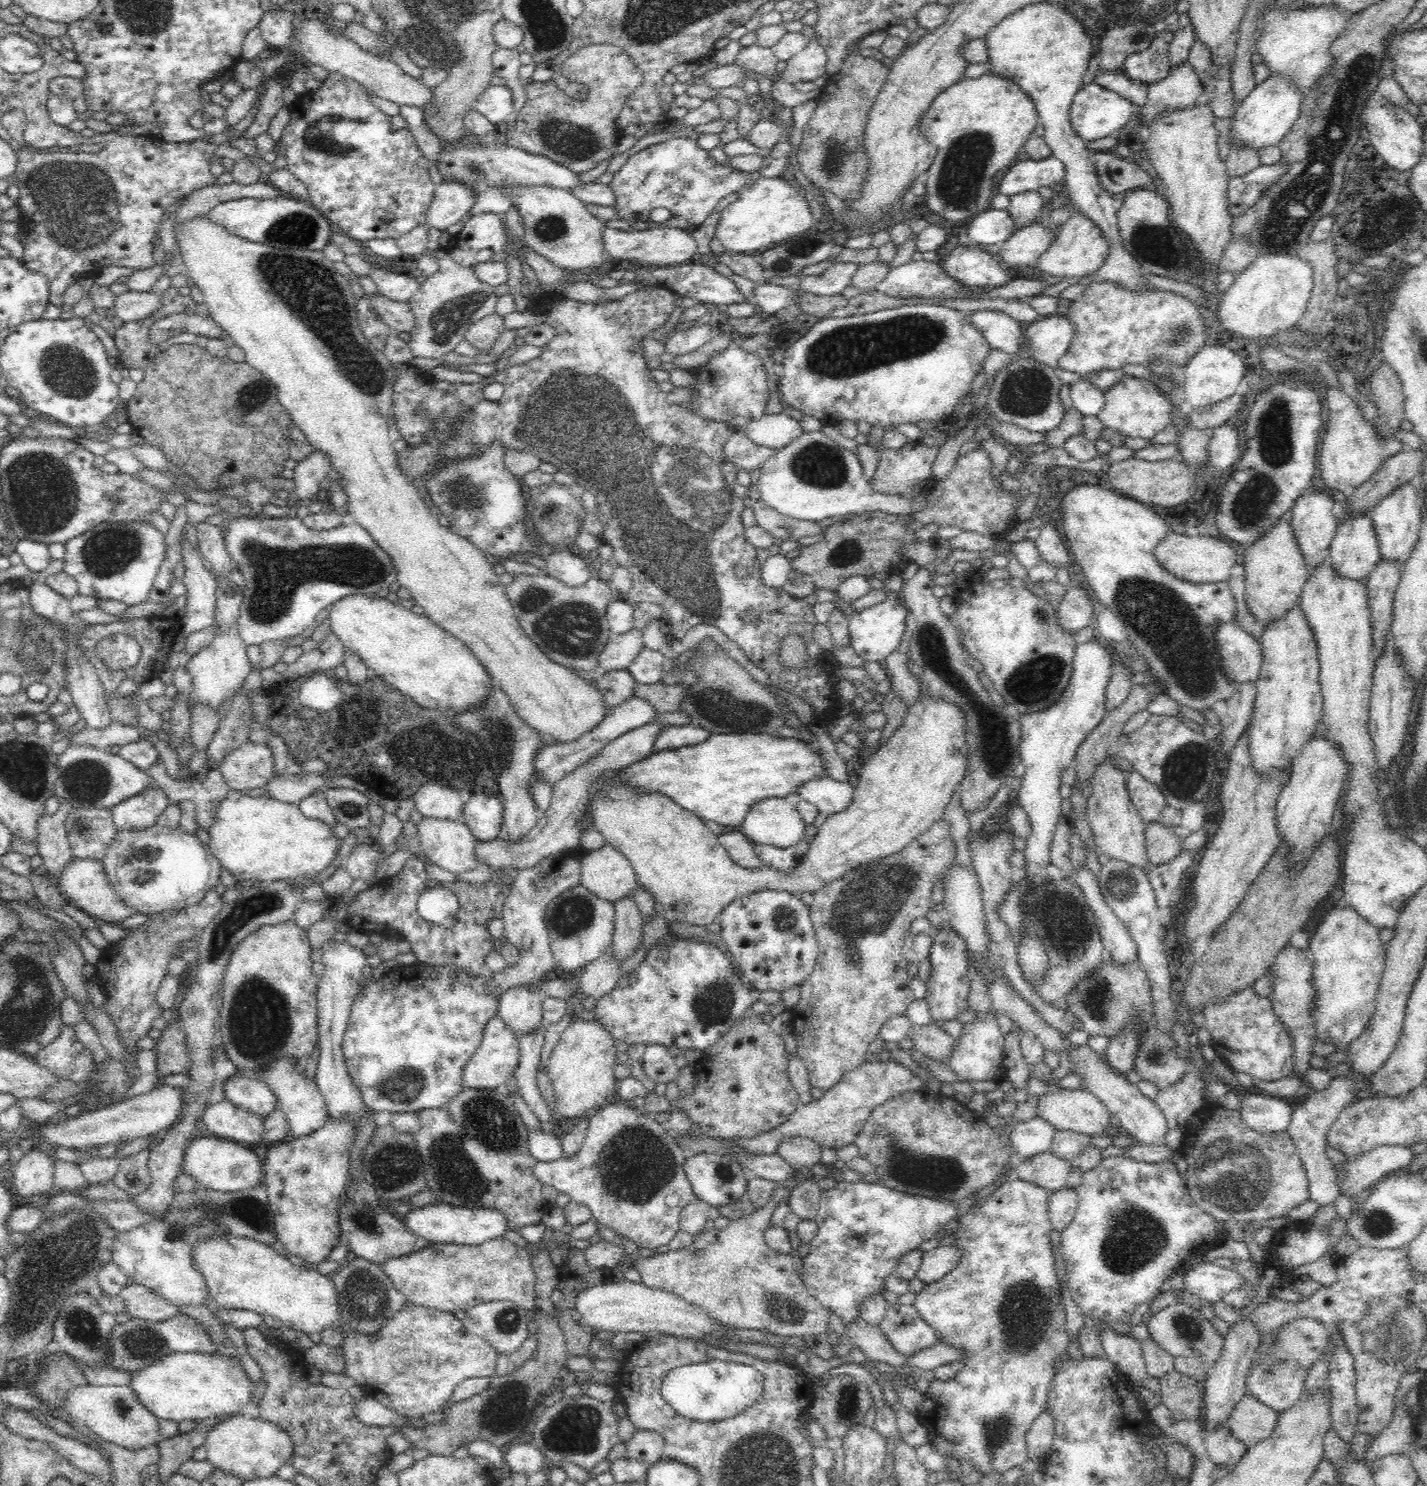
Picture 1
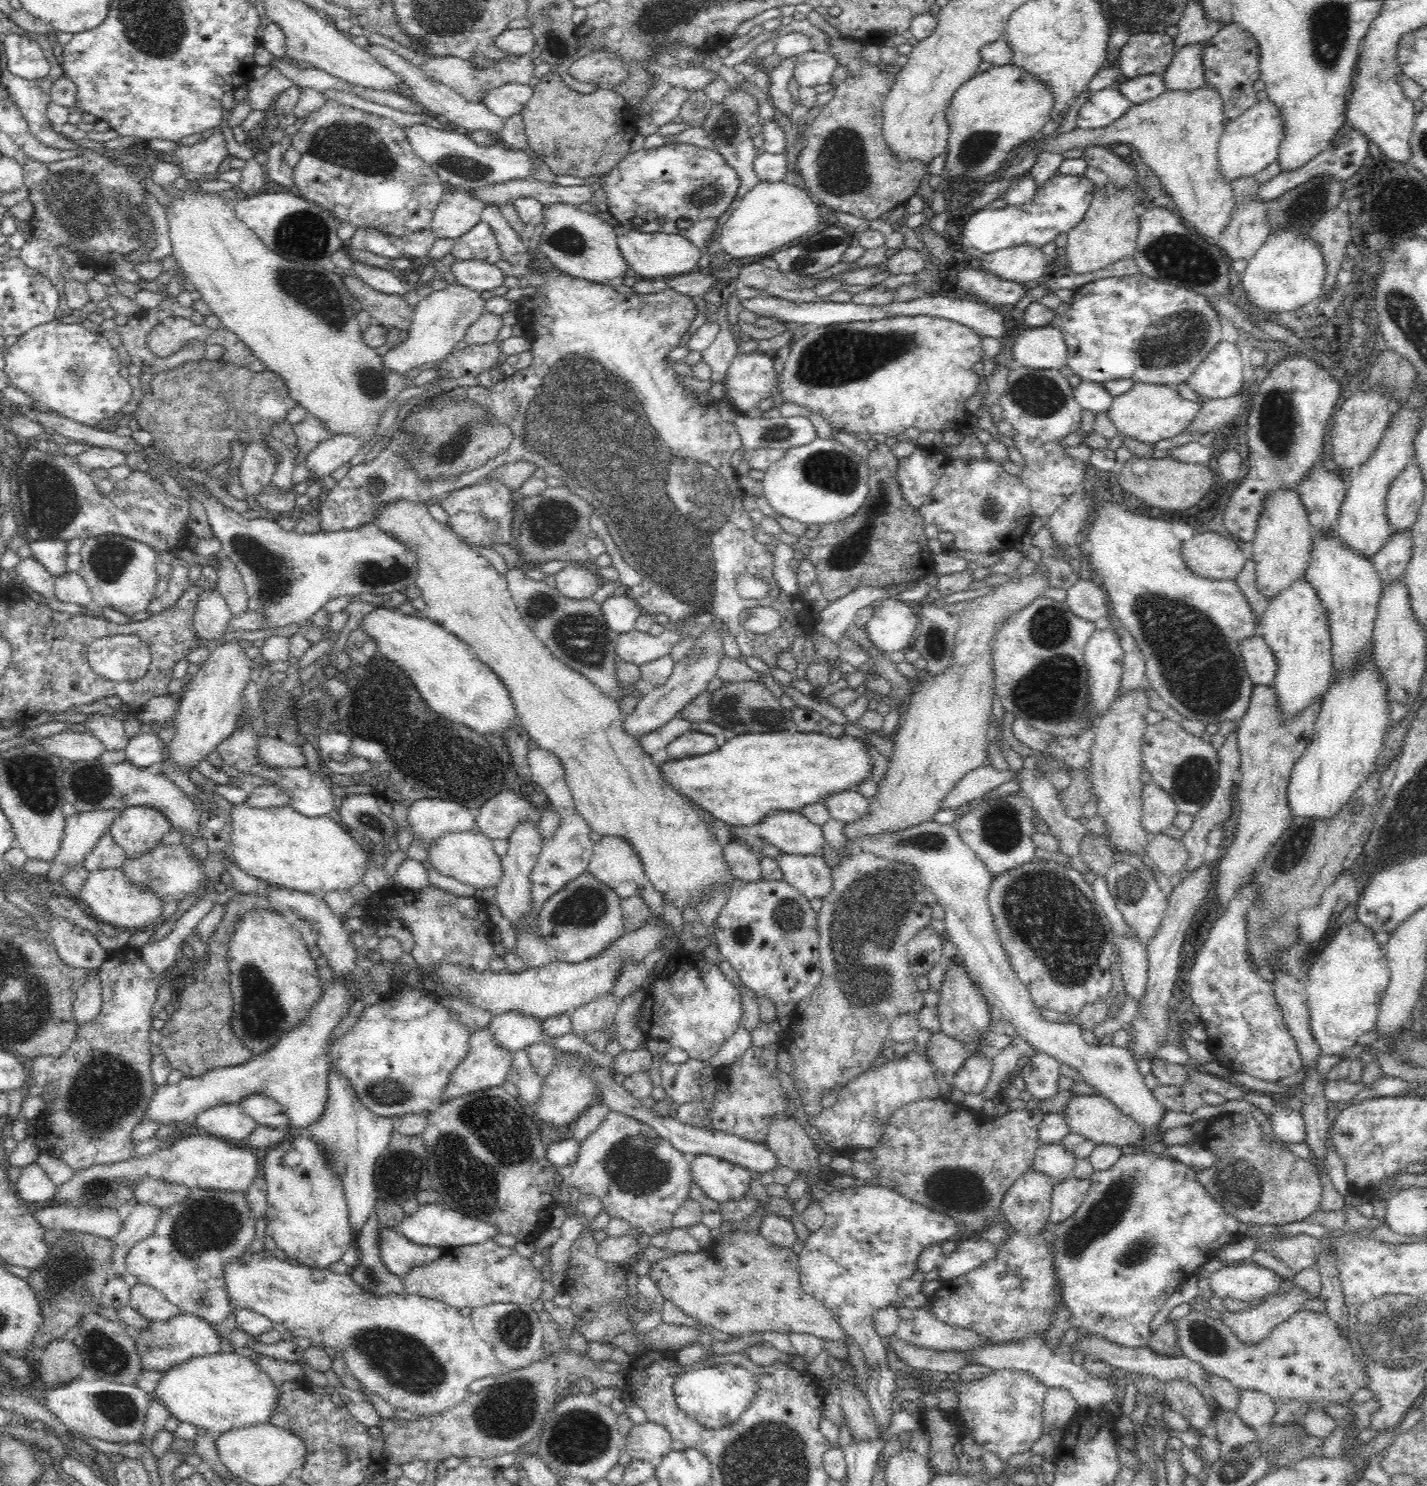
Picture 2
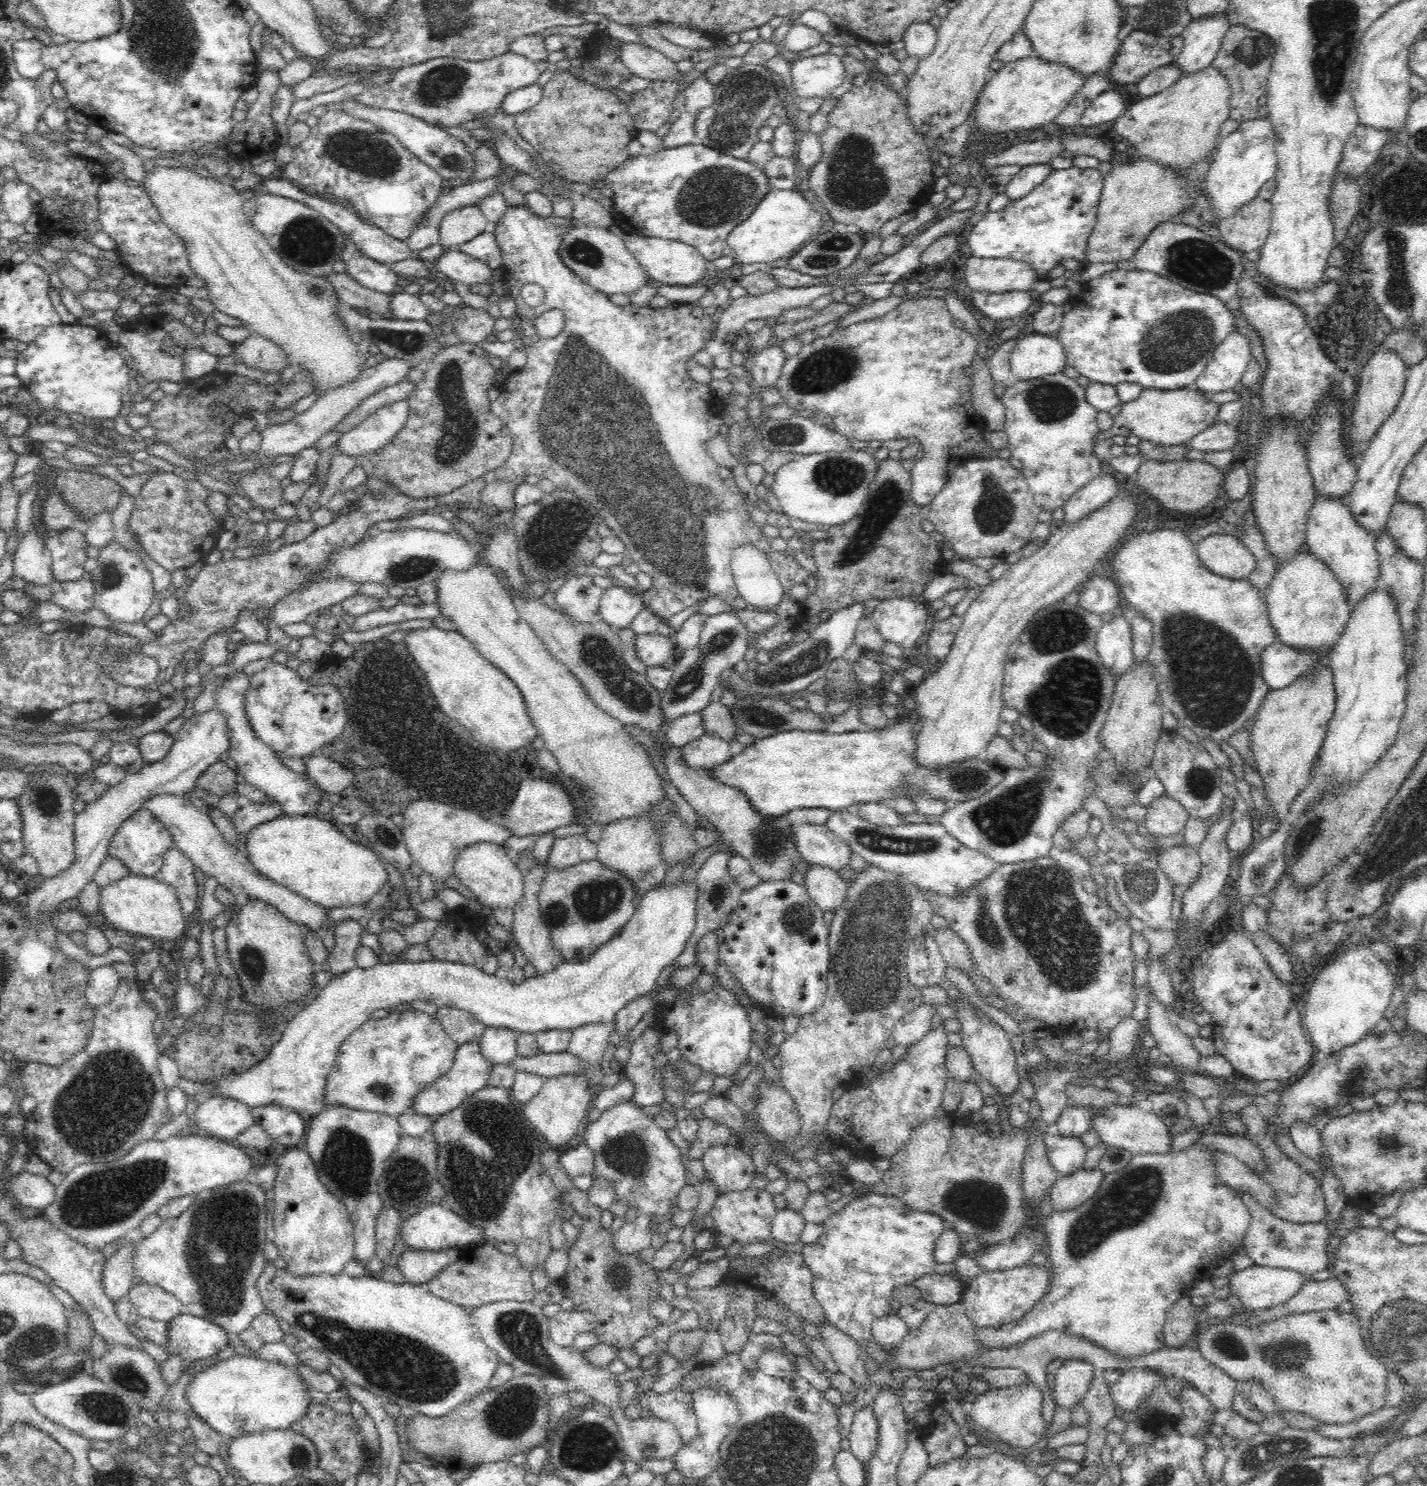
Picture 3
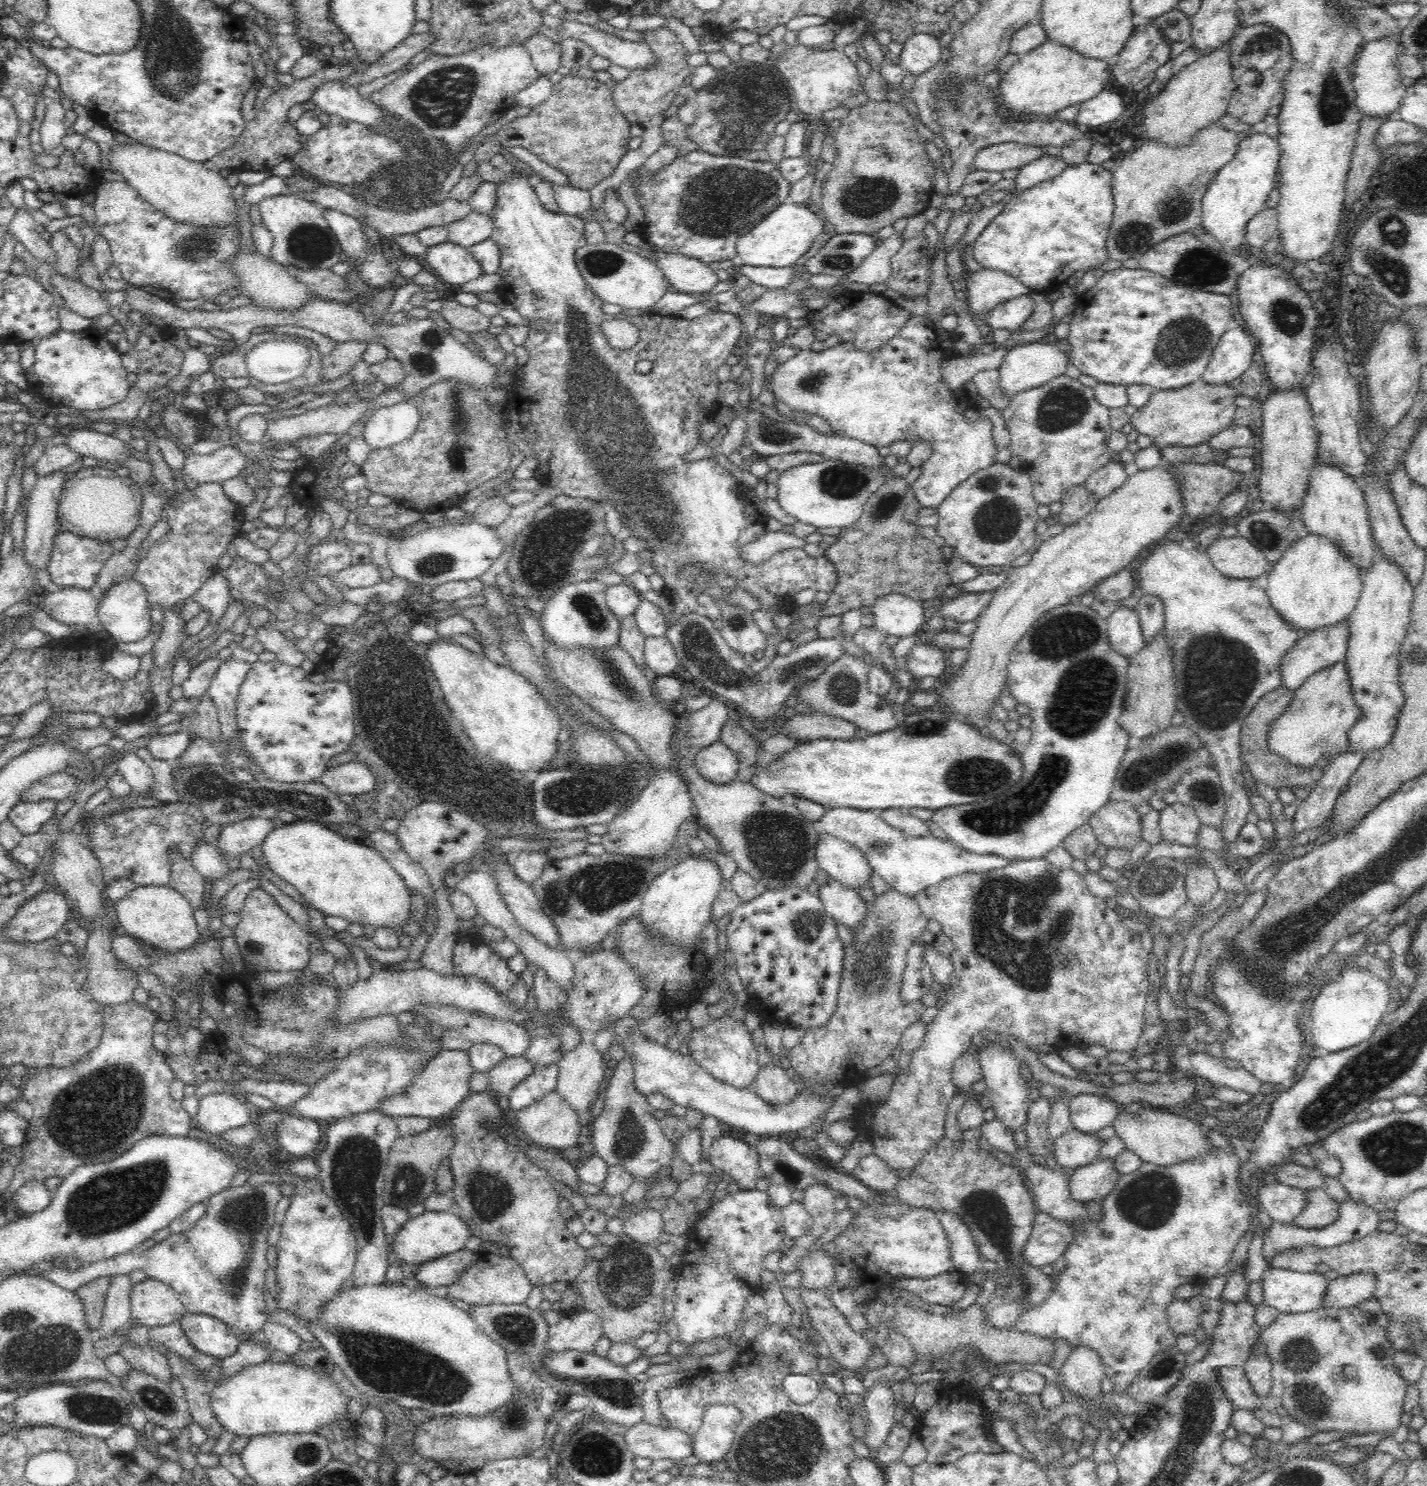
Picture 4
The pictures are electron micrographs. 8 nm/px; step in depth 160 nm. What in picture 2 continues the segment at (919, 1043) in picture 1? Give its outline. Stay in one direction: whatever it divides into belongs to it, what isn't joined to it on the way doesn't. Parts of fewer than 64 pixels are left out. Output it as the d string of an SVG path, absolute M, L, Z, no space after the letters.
M942 1032L934 1033L930 1038L927 1053L932 1059L934 1069L950 1079L953 1079L964 1068L970 1056L966 1045Z

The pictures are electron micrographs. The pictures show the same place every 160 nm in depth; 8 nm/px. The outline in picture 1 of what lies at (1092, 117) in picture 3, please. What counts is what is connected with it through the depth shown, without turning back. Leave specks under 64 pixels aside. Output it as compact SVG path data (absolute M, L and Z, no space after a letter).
M1095 82L1082 85L1074 97L1070 110L1070 121L1076 135L1084 141L1094 141L1106 136L1116 135L1134 113L1135 106L1117 92L1112 92Z

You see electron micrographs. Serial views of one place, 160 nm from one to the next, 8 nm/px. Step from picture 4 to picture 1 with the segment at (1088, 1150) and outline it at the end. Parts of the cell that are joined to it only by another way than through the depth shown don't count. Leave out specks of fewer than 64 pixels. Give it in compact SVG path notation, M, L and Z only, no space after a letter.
M1050 1150L1024 1159L1014 1170L1014 1177L1045 1188L1049 1194L1064 1187L1071 1162L1055 1156Z

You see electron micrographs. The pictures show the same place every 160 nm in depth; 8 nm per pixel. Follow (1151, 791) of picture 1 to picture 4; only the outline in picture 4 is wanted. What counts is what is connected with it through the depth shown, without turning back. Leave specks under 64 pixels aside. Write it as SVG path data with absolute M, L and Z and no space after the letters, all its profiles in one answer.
M1176 802L1160 811L1159 825L1162 839L1172 844L1197 846L1203 822L1192 807Z

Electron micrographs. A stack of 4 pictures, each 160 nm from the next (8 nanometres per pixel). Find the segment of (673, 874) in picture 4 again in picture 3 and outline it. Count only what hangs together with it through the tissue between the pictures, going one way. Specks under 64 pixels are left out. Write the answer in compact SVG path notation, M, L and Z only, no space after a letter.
M680 878L675 883L660 884L644 890L636 910L625 927L606 944L602 944L586 960L568 960L545 977L536 975L516 985L504 974L492 975L479 968L446 968L446 966L412 966L412 961L378 963L372 967L356 967L340 976L332 976L329 983L318 989L317 998L297 1014L288 1024L282 1038L272 1047L266 1060L240 1076L222 1076L213 1082L218 1095L238 1100L248 1107L280 1106L308 1117L314 1117L323 1108L326 1080L334 1067L342 1043L357 1028L372 1019L376 1010L389 1010L400 1004L425 1000L438 1008L450 1007L470 1013L485 1027L512 1029L514 1032L536 1034L551 1030L572 1032L589 1024L614 1023L622 1009L654 991L662 970L672 966L682 954L694 932L698 914L698 885Z

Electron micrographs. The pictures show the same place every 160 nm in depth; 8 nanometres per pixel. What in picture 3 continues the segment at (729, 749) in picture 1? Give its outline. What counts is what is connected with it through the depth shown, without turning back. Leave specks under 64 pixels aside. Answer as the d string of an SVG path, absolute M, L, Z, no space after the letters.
M908 716L904 721L892 722L886 729L876 731L861 729L846 734L784 732L768 736L764 740L758 739L756 743L734 754L728 762L714 767L713 772L708 770L707 773L728 786L739 788L751 800L753 807L766 816L782 816L784 812L789 813L794 808L840 811L868 803L894 804L897 798L913 800L914 792L918 796L942 800L949 809L959 802L984 796L1004 780L1006 772L979 756L964 758L960 762L952 762L938 768L924 768L915 759L918 734L920 731L912 716Z

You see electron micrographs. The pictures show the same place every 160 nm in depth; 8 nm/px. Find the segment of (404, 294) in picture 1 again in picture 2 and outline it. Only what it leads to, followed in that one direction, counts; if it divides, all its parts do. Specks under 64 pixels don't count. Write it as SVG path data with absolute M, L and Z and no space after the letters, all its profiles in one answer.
M350 254L347 255L352 261L352 268L350 269L352 274L375 291L402 296L410 290L411 286L406 281L400 281L400 274L397 272L364 264L354 257L350 257Z

